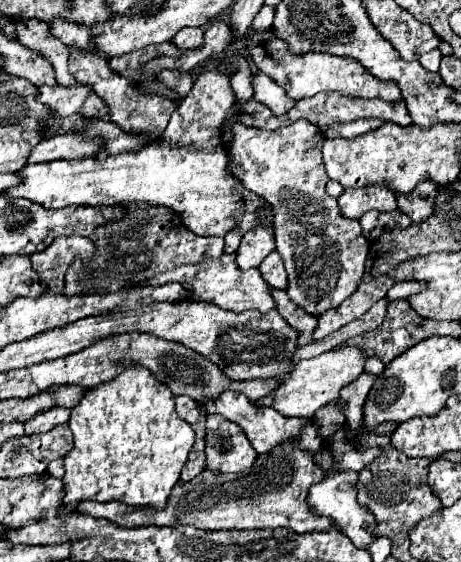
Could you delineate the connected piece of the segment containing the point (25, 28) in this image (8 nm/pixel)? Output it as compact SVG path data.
M38 18L18 20L16 22L16 34L18 40L28 46L30 50L38 52L40 56L46 56L50 64L54 66L56 80L62 86L74 86L78 81L68 70L69 51L60 40L56 40L50 30L50 26Z

